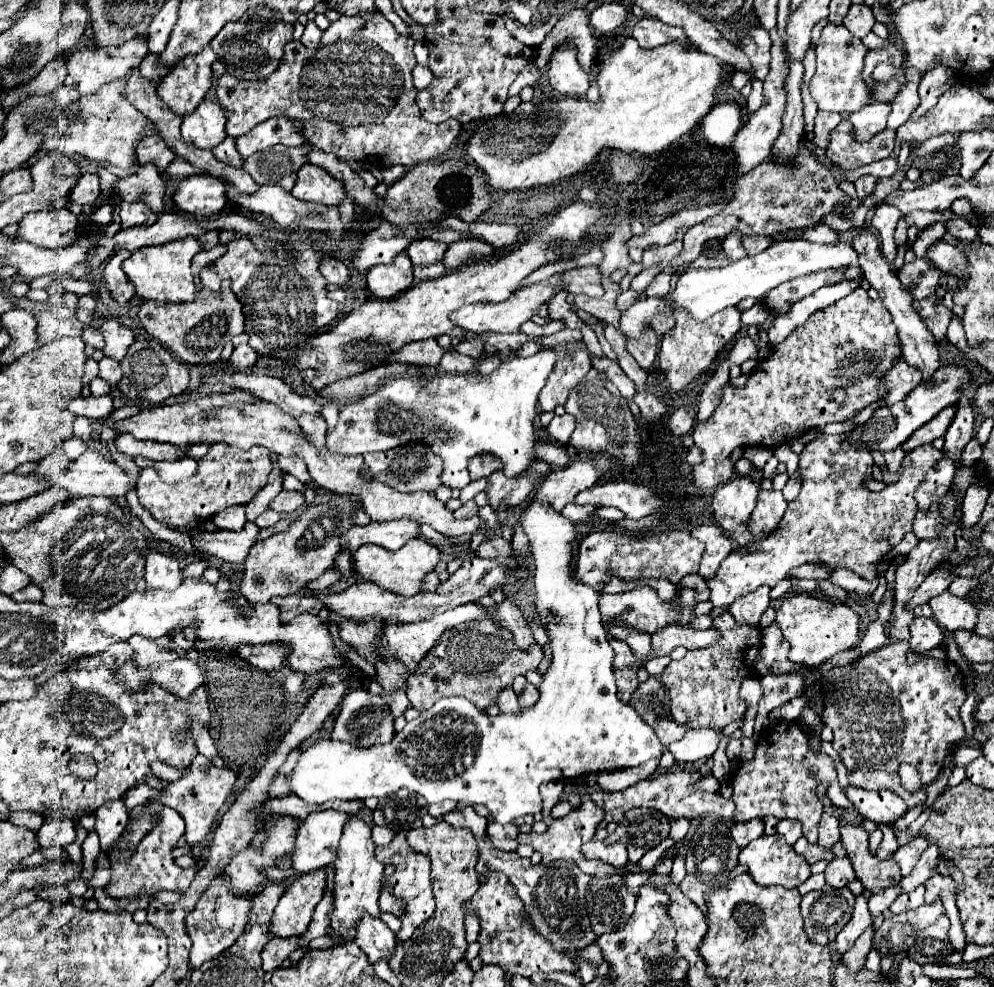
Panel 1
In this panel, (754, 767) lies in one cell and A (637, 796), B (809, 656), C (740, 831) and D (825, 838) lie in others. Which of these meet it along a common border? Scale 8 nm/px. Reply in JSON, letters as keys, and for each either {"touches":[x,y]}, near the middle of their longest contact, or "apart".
{"A":{"touches":[734,809]},"B":"apart","C":{"touches":[747,820]},"D":{"touches":[818,828]}}

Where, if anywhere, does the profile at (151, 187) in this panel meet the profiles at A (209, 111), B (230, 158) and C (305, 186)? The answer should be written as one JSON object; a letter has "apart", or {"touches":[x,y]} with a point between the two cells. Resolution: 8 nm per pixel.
{"A":"apart","B":"apart","C":"apart"}

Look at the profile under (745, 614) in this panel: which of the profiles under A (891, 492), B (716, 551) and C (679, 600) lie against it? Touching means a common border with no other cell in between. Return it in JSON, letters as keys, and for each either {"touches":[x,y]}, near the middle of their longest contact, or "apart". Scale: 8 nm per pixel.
{"A":{"touches":[749,593]},"B":"apart","C":"apart"}

